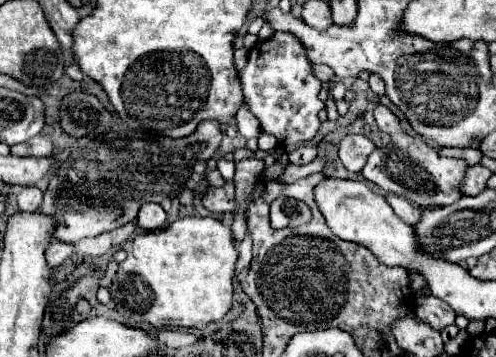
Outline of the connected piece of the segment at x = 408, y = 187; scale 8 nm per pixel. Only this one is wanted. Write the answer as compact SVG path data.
M379 105L373 111L373 115L375 115L379 129L389 133L391 143L383 149L375 149L369 155L367 163L361 169L361 173L367 181L375 183L385 193L395 193L395 195L401 195L401 197L413 201L421 209L441 207L441 205L453 203L455 199L461 197L459 183L461 183L465 169L467 169L467 163L463 159L443 157L443 155L439 155L439 151L435 147L427 145L421 137L409 137L401 129L399 119L383 105Z

